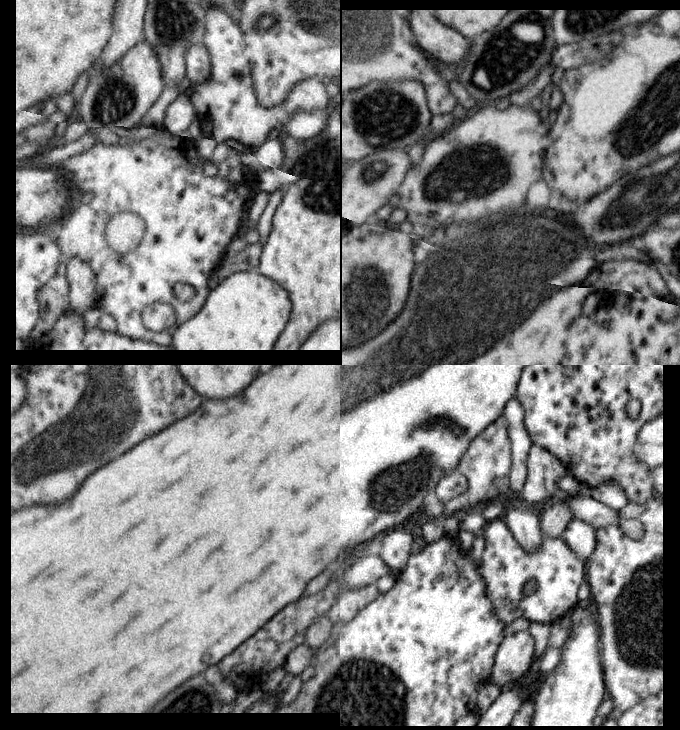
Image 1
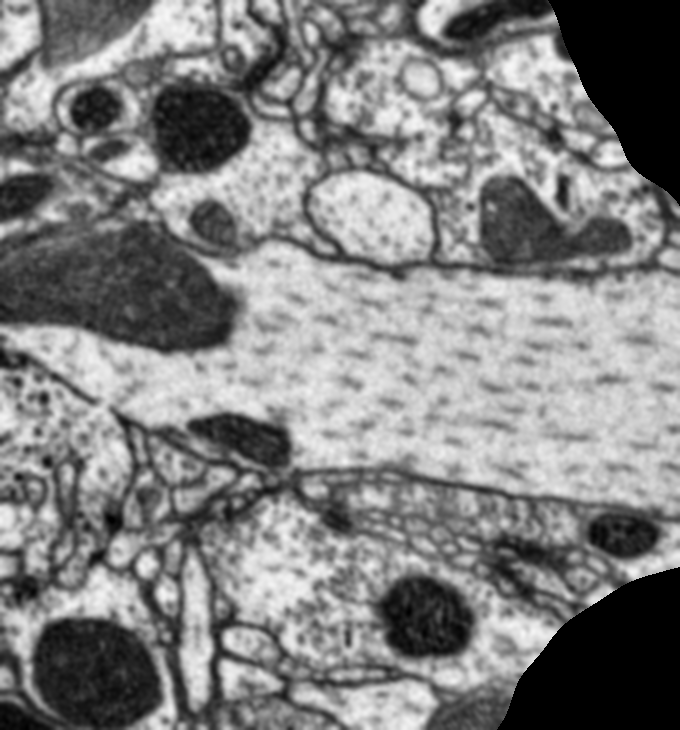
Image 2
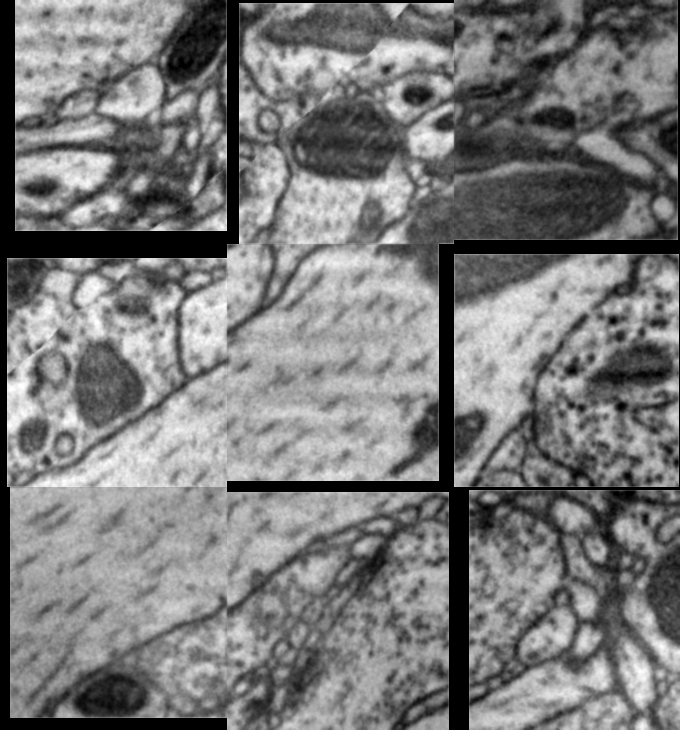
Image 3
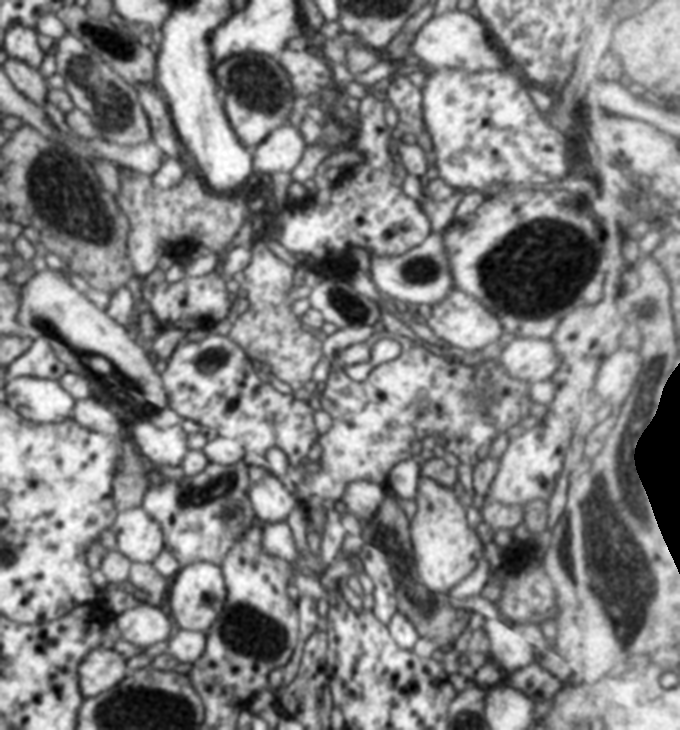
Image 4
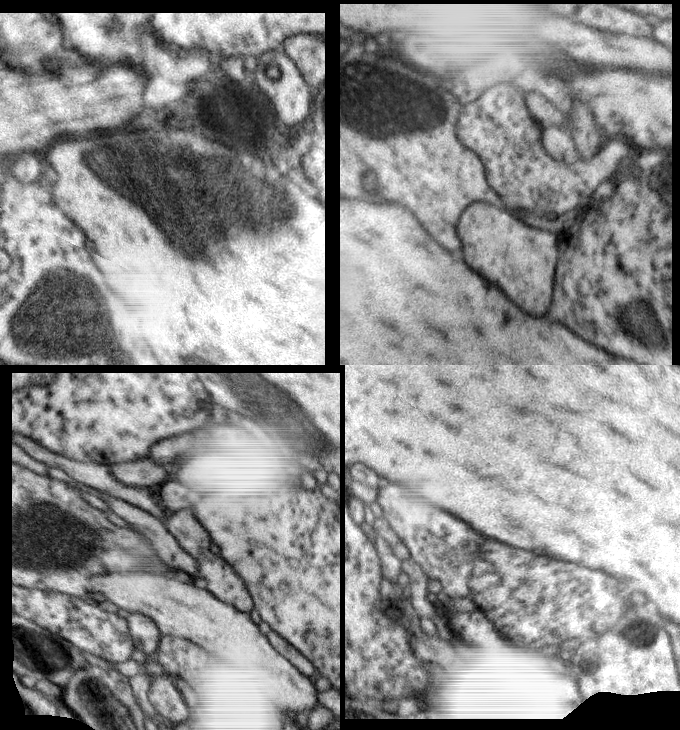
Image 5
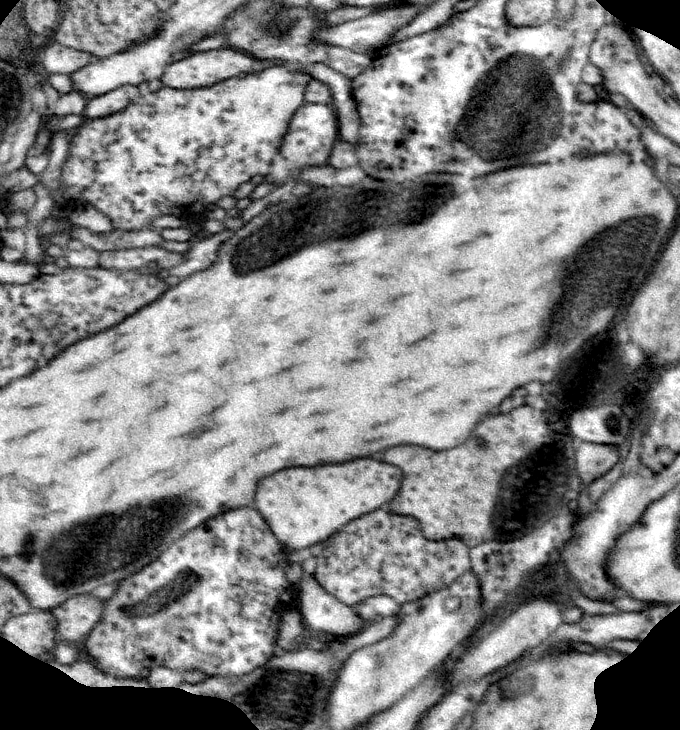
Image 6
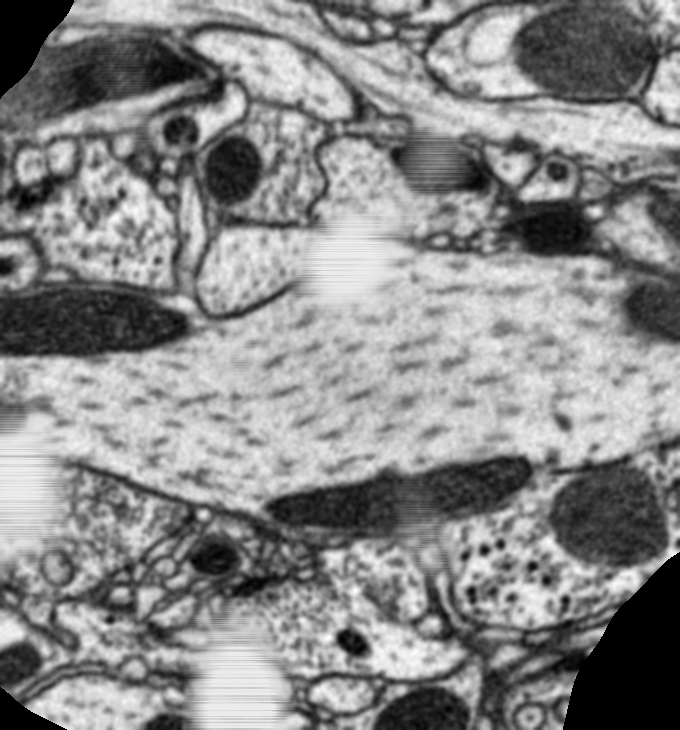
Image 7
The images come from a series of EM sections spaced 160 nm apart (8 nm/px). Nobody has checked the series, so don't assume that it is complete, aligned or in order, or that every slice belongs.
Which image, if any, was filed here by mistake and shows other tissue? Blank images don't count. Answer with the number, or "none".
4

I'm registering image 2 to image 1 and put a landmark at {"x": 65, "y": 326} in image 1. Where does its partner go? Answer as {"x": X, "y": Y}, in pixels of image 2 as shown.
{"x": 523, "y": 132}

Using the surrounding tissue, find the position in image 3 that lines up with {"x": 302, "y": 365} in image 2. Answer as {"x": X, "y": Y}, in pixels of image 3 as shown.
{"x": 320, "y": 402}

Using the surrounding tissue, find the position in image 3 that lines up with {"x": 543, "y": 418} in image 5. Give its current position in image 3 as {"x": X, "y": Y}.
{"x": 213, "y": 480}

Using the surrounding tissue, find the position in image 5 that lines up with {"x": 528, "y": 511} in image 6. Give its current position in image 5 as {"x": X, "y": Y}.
{"x": 389, "y": 84}

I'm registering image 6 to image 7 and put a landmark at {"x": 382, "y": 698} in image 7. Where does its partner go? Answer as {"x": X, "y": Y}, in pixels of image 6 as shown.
{"x": 239, "y": 53}

